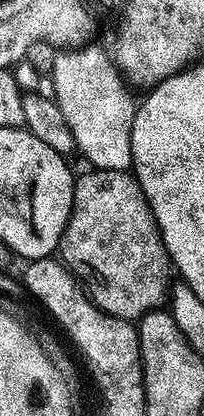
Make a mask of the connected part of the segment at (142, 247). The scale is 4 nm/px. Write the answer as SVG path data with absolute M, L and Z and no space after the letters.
M93 167L85 171L87 173L79 172L74 179L74 202L62 233L60 260L78 278L95 305L108 315L137 322L146 313L167 304L172 289L170 256L166 253L158 224L152 215L152 207L133 172Z

